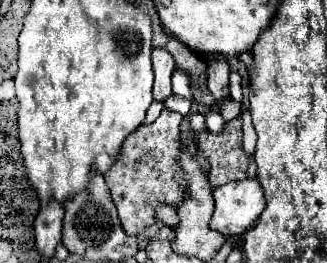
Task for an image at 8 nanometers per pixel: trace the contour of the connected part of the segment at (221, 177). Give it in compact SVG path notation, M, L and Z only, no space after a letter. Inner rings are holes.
M233 119L225 123L223 133L213 135L209 131L195 135L197 145L205 159L209 161L209 179L211 185L223 185L229 181L243 181L247 179L249 157L243 151L243 131L241 119Z

